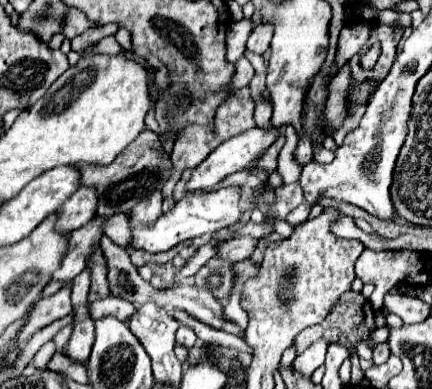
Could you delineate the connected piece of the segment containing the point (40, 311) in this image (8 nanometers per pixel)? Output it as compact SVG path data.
M64 284L54 296L48 296L48 298L42 298L36 302L32 314L30 314L30 320L28 324L20 330L18 338L16 338L16 344L22 346L26 344L34 332L38 332L40 328L48 326L50 322L58 320L58 318L64 318L66 314L72 312L72 302L70 302L70 284Z

